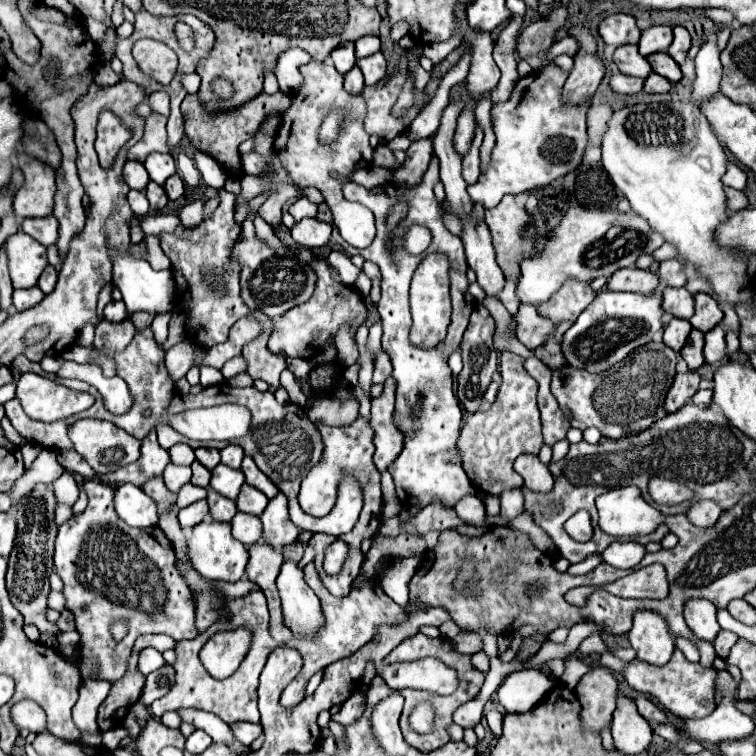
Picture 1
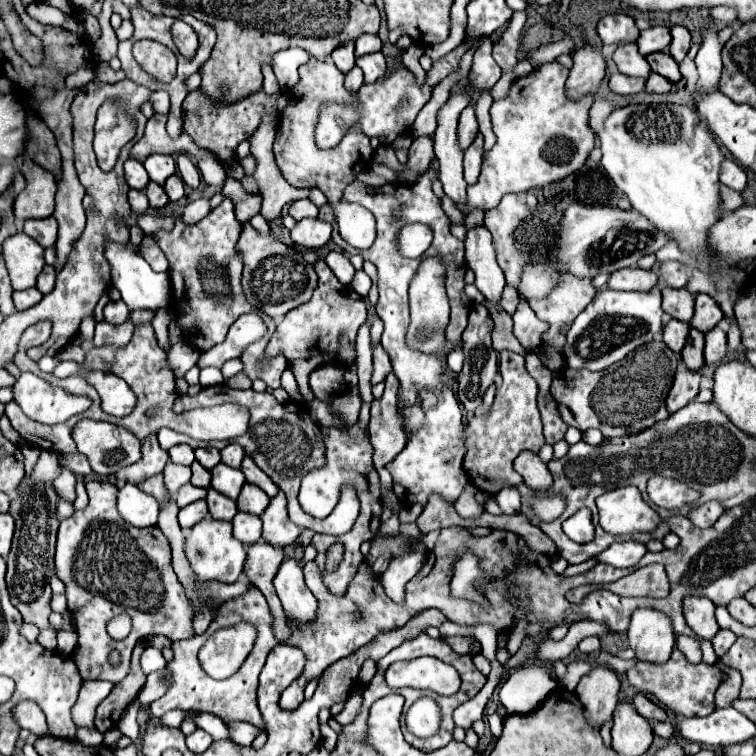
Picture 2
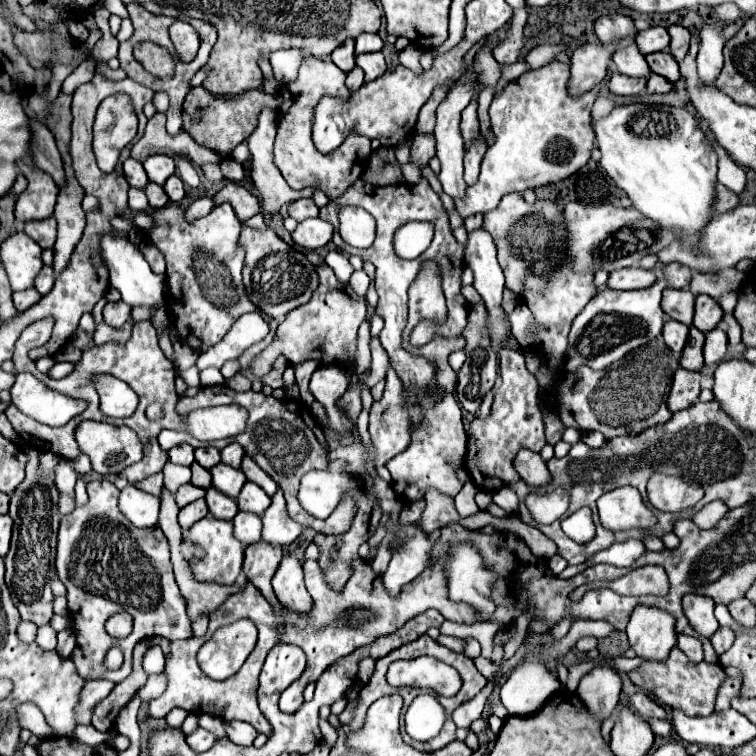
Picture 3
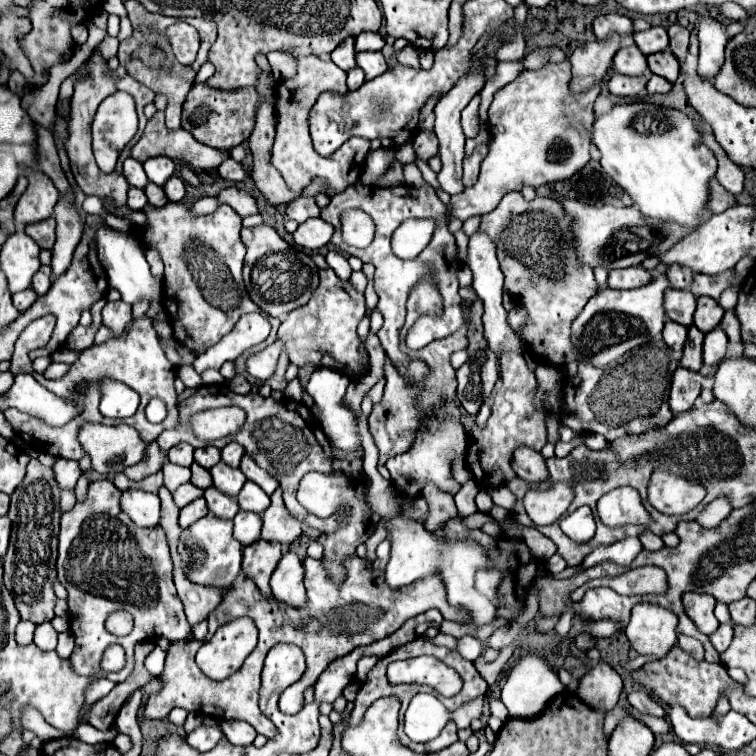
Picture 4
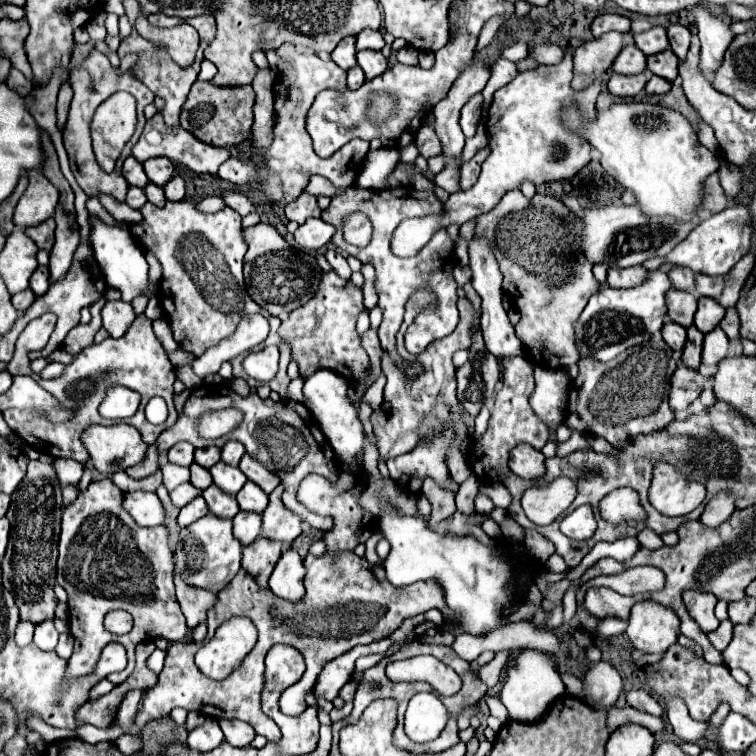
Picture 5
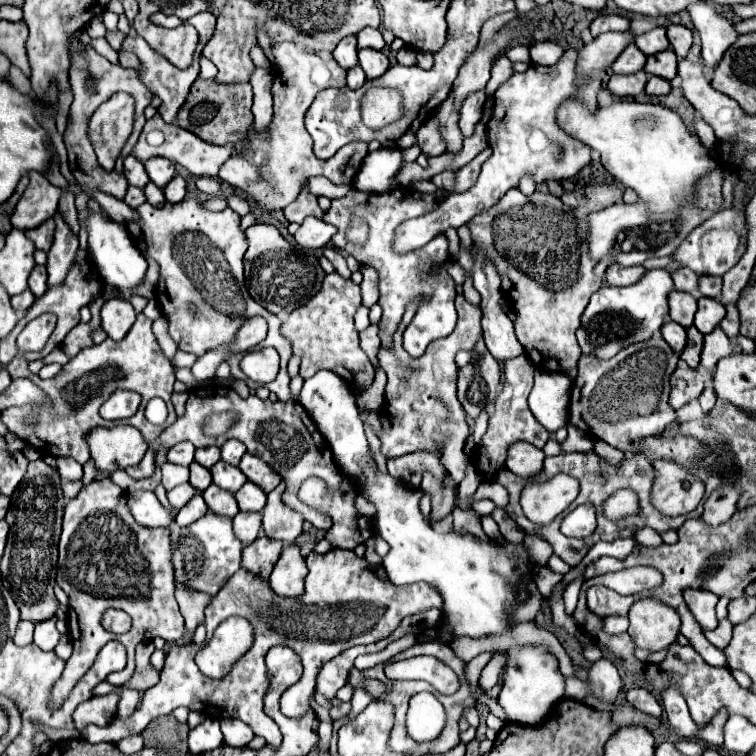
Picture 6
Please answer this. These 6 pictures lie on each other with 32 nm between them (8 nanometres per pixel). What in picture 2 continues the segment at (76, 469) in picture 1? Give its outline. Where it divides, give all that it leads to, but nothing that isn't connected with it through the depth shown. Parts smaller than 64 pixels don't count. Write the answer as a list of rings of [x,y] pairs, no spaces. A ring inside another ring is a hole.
[[[60,454],[58,460],[60,465],[68,467],[76,475],[87,476],[91,473],[91,468],[88,467],[90,464],[83,454]]]

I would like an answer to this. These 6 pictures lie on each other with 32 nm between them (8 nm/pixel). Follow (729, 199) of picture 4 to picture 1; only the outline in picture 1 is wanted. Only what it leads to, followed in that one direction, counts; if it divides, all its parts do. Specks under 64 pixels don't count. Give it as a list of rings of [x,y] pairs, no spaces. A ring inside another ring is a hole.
[[[726,188],[726,196],[728,196],[728,208],[734,210],[744,210],[748,208],[748,198],[744,196],[744,192],[734,190],[734,188]]]

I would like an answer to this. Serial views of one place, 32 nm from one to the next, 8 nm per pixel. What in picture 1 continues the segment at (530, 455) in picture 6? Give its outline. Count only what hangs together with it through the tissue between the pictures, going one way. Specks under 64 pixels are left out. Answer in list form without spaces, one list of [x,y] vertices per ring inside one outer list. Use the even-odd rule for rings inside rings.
[[[530,454],[518,456],[514,462],[514,470],[524,478],[524,486],[532,492],[548,494],[554,486],[554,480],[552,480],[548,466],[542,464],[538,460],[538,456],[530,456]]]

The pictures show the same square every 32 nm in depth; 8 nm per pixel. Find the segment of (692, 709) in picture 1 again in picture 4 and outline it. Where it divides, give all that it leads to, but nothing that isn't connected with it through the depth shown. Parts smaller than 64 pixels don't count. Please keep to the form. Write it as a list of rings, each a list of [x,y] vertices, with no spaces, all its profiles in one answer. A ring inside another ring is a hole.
[[[674,646],[666,658],[646,662],[642,668],[634,670],[632,680],[638,682],[648,692],[658,694],[658,698],[662,702],[680,704],[692,718],[710,716],[714,712],[718,698],[720,698],[720,692],[732,684],[726,668],[722,668],[722,664],[710,664],[706,660],[698,662],[690,654],[686,654],[680,646]]]

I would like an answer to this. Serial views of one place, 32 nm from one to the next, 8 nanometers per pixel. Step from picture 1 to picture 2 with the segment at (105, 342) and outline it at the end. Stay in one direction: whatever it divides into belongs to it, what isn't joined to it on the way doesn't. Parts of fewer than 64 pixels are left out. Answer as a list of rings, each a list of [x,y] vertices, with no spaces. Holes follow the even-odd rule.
[[[126,320],[120,326],[108,324],[108,322],[98,322],[96,324],[96,334],[94,334],[94,346],[114,346],[114,348],[124,348],[134,334],[134,324]]]

